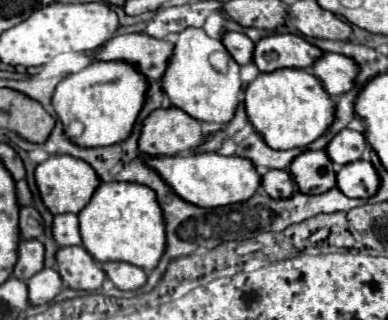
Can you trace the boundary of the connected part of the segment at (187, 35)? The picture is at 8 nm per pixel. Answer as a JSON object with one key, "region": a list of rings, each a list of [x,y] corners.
{"region":[[[186,28],[184,32],[180,32],[178,42],[174,44],[172,56],[168,58],[168,68],[160,80],[160,88],[170,98],[170,104],[180,108],[188,116],[200,122],[226,124],[234,116],[242,84],[240,84],[238,64],[232,58],[228,60],[226,72],[218,72],[210,64],[208,56],[218,50],[224,50],[220,40],[206,36],[206,32],[200,28]]]}

